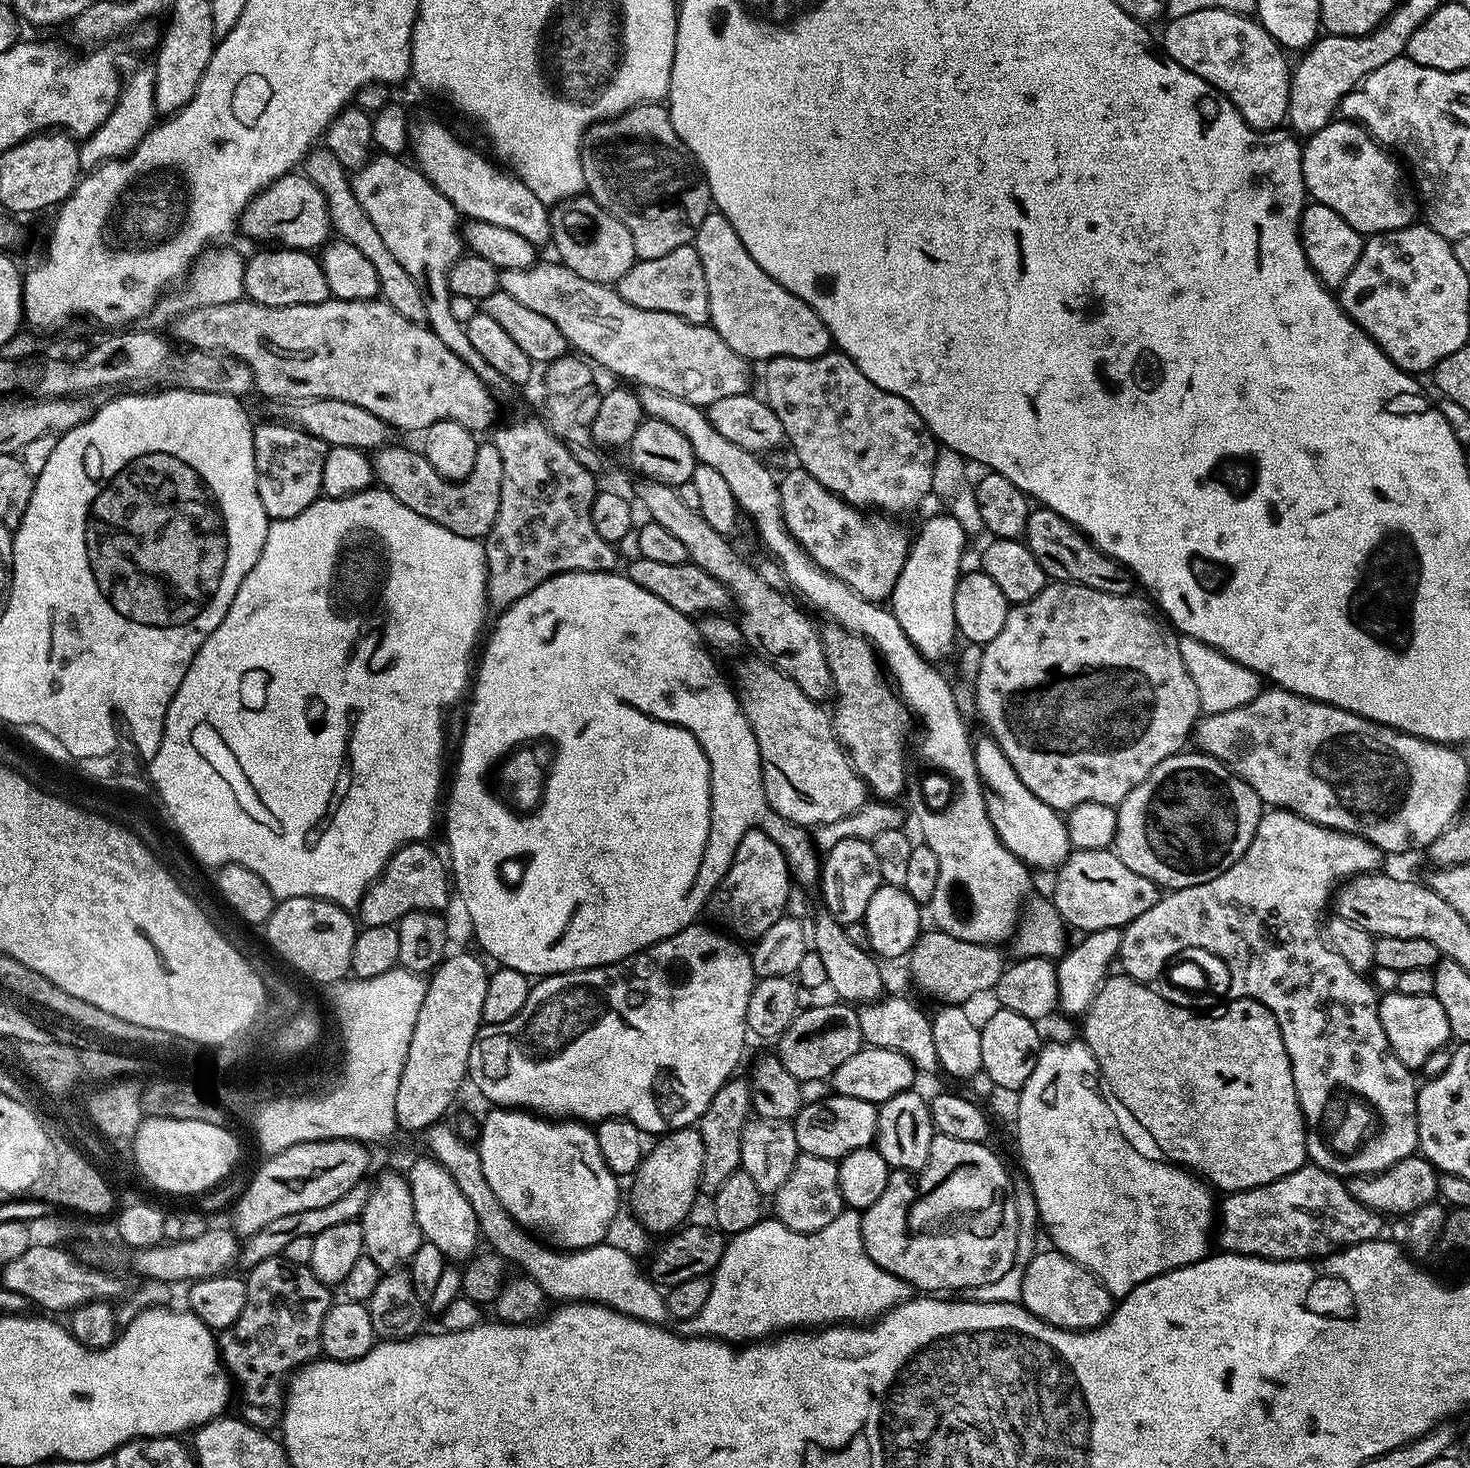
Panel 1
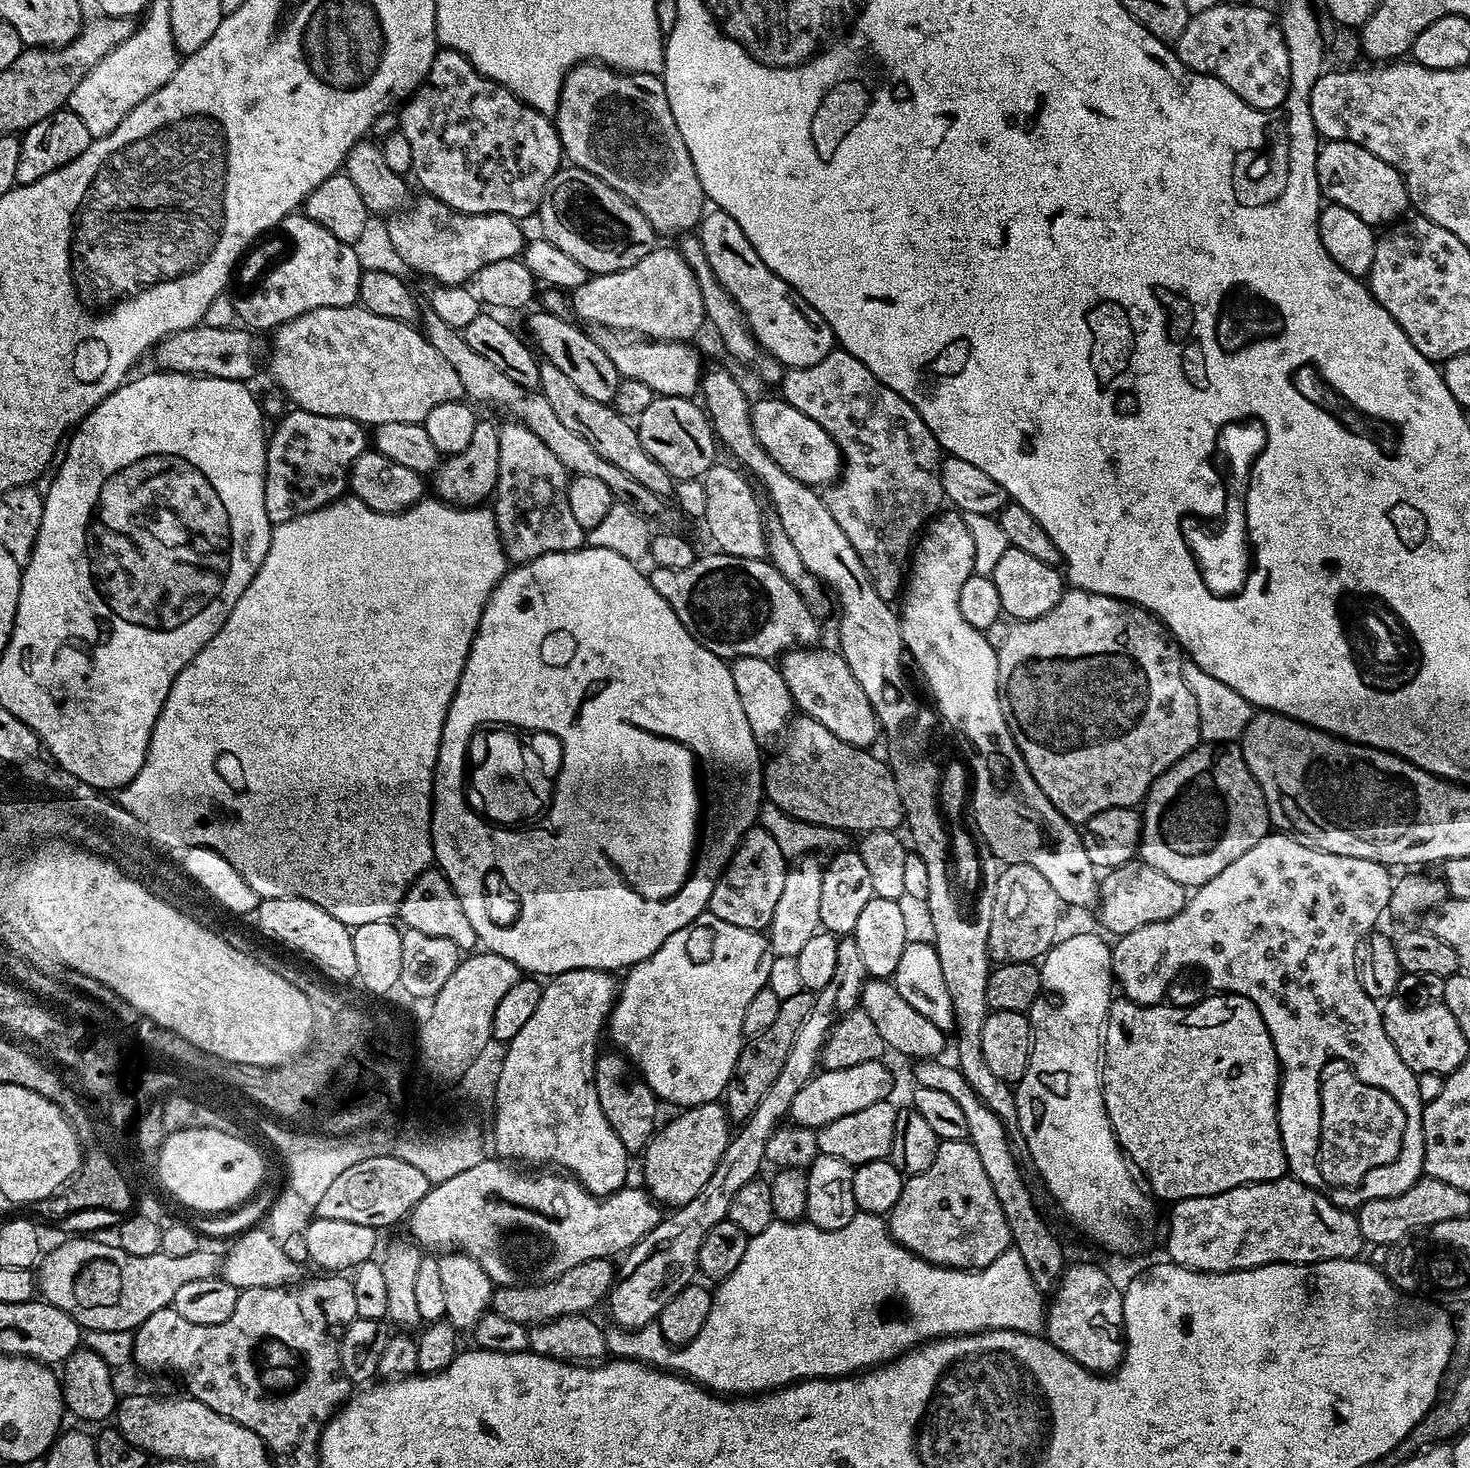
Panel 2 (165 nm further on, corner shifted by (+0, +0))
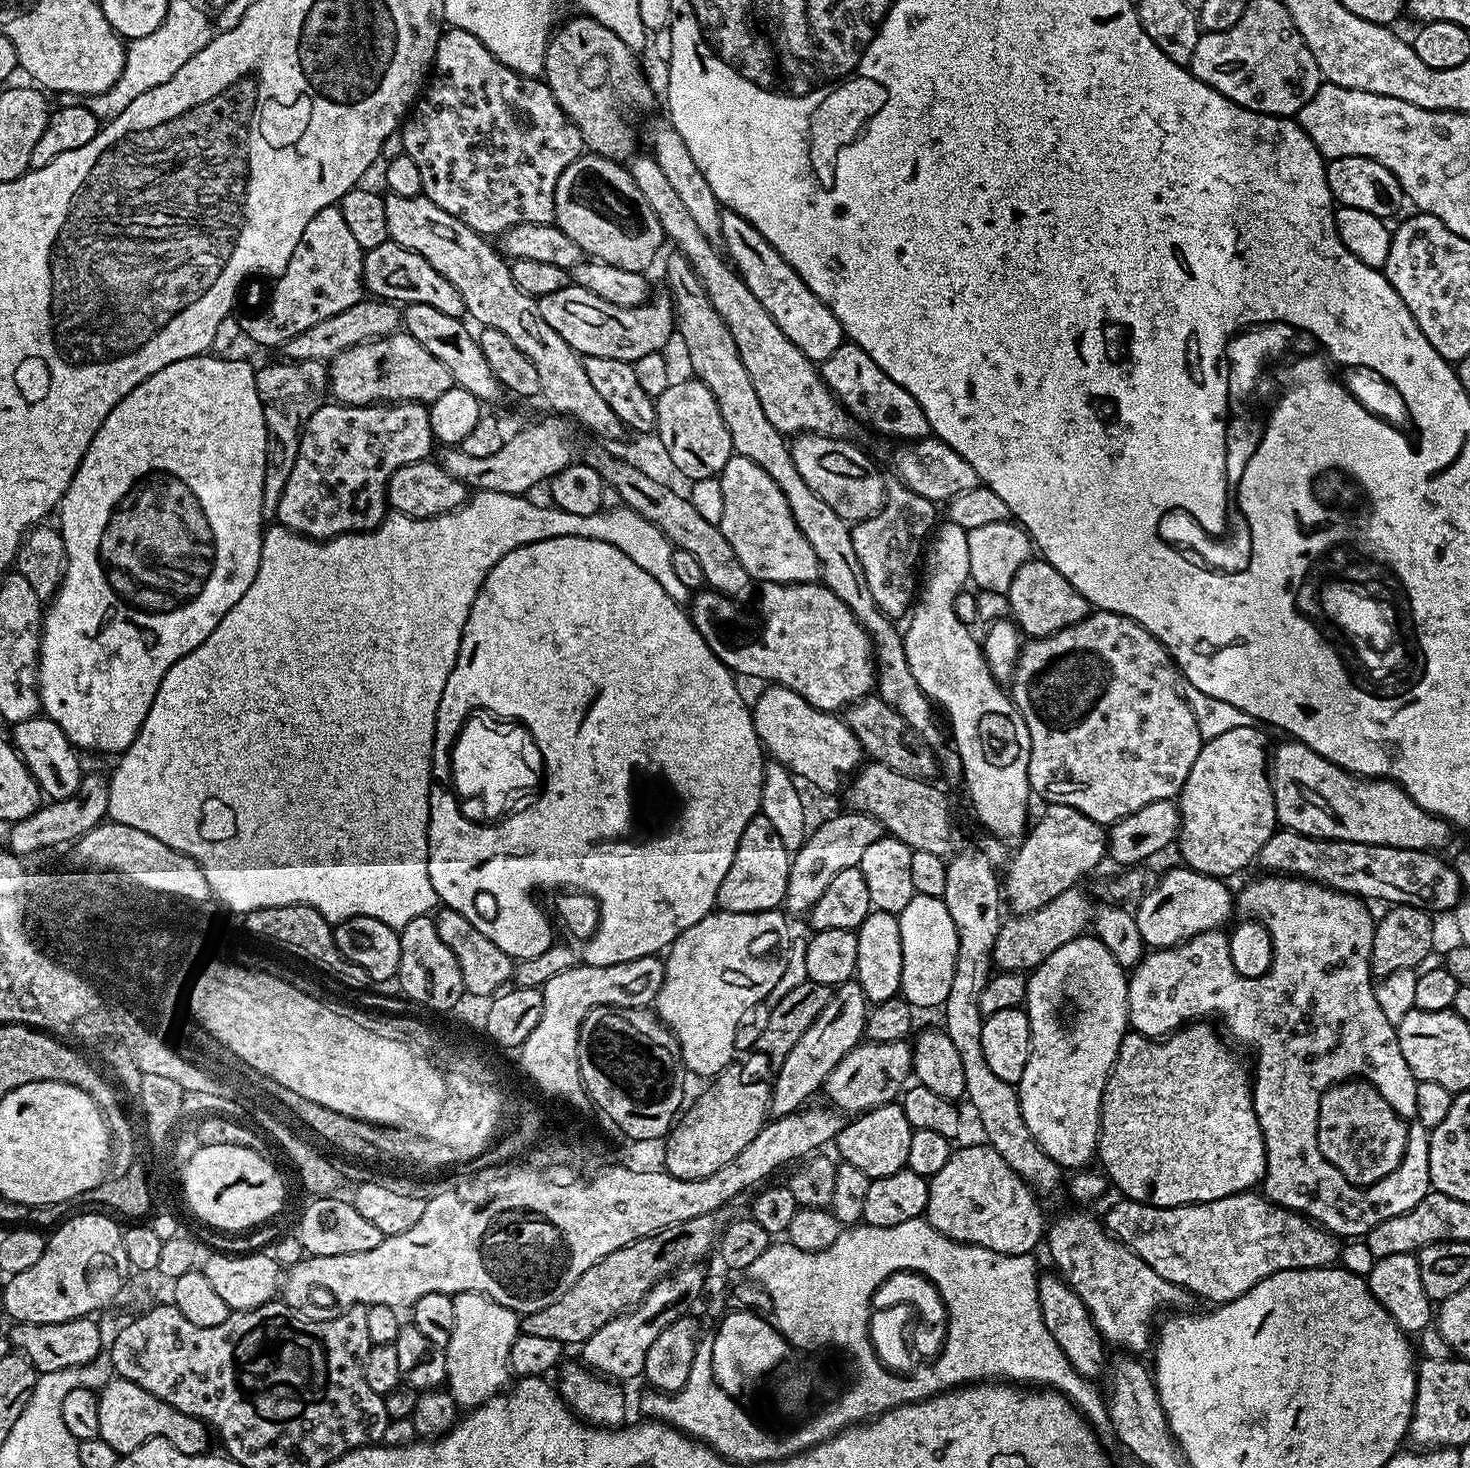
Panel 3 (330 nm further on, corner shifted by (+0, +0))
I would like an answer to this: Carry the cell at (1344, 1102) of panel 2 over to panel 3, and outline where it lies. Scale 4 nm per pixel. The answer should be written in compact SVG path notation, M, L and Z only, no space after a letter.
M1332 1084L1330 1094L1324 1098L1322 1114L1320 1114L1320 1144L1324 1154L1340 1166L1352 1180L1356 1182L1370 1182L1374 1178L1390 1178L1400 1170L1408 1156L1412 1130L1423 1130L1424 1126L1419 1118L1400 1112L1380 1090L1378 1084Z

